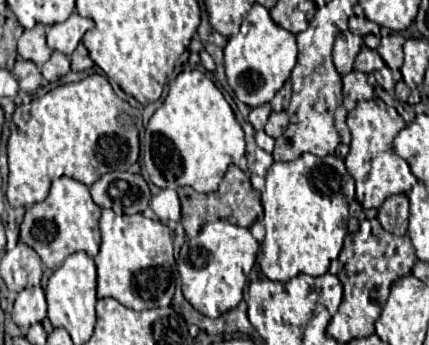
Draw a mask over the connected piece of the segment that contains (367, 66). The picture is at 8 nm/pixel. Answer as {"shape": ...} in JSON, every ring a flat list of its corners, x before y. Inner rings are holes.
{"shape":[[361,47,357,59,355,59,355,69,361,73,373,73,375,69,381,69,385,65,385,61,381,59,381,55,369,47],[375,59,377,59,377,67,375,67]]}

